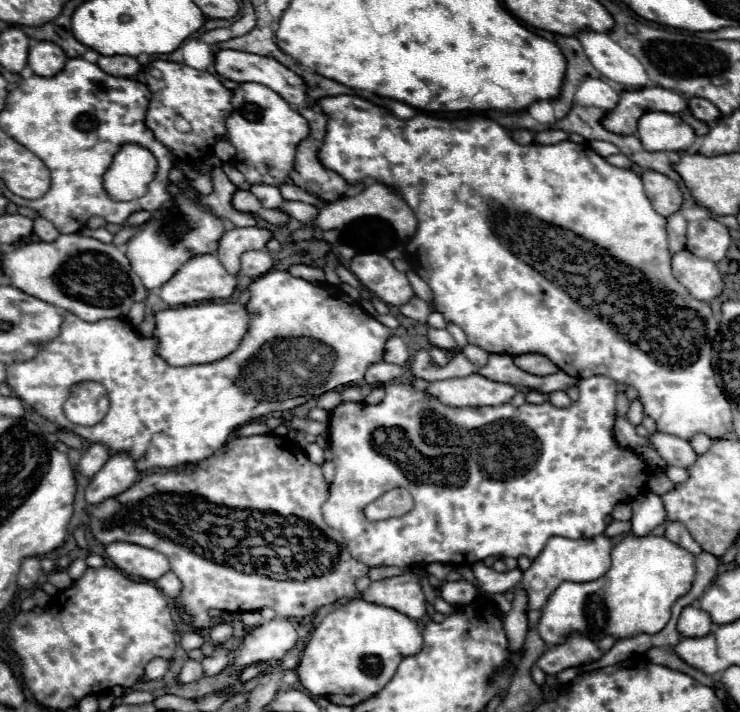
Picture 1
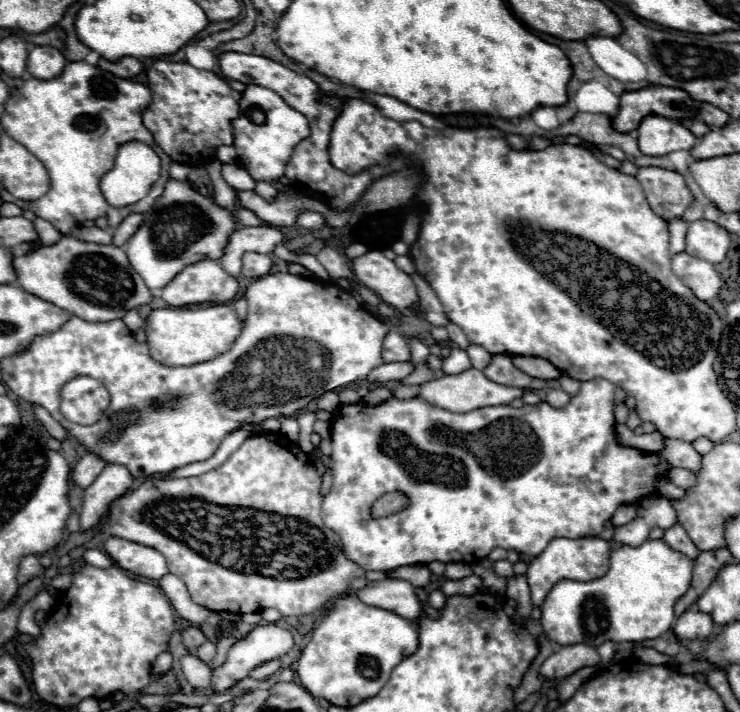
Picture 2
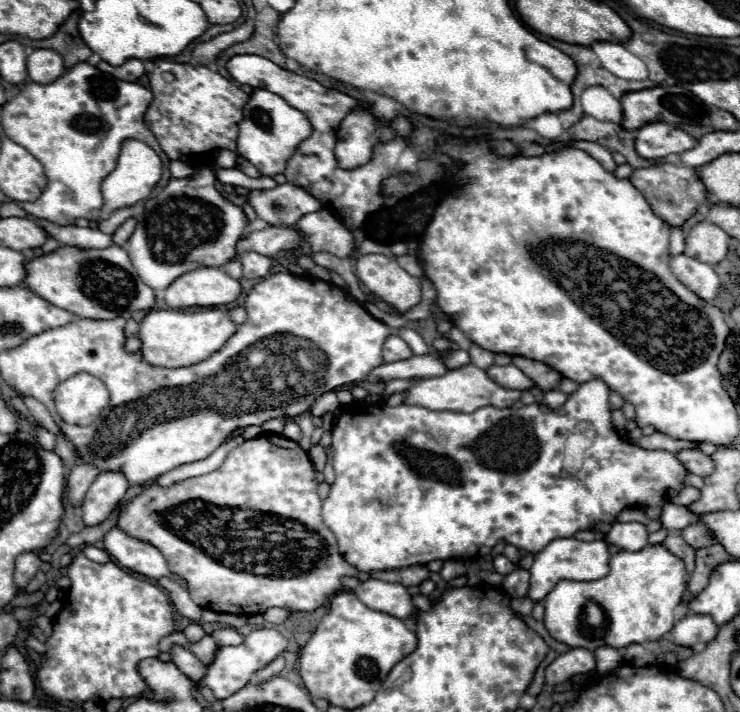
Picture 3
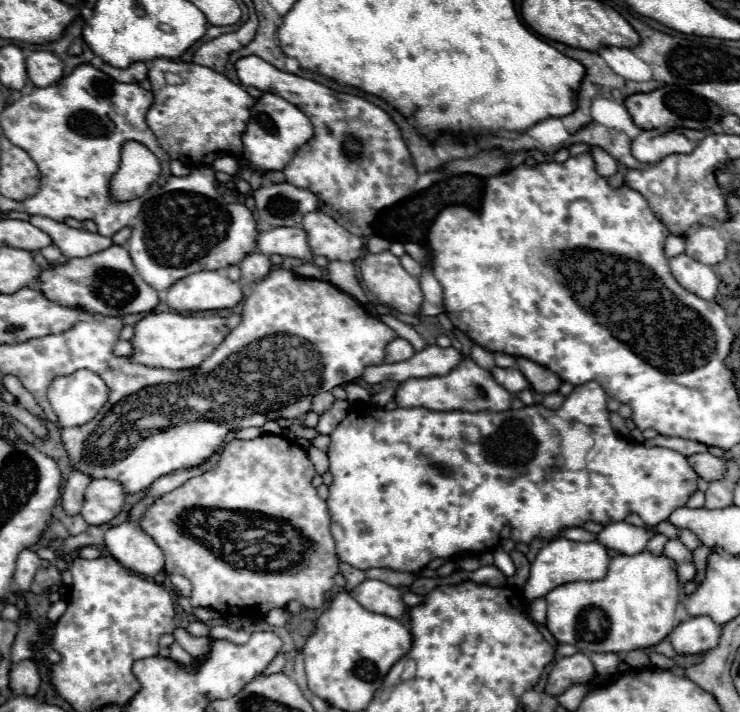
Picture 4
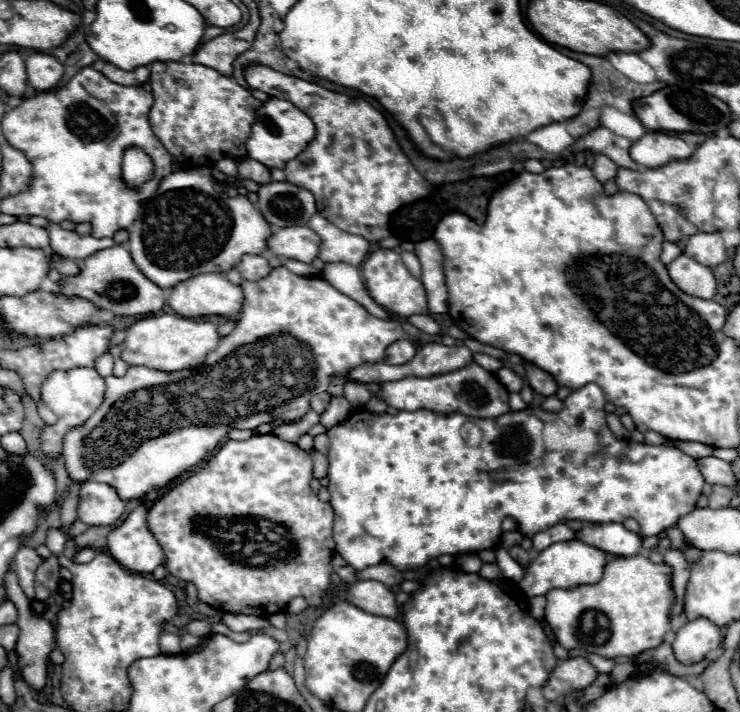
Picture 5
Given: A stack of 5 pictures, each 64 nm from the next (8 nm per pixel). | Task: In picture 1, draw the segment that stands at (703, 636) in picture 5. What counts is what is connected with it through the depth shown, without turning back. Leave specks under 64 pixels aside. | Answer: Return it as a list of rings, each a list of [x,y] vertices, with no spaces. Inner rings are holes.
[[[686,606],[678,618],[678,632],[684,638],[700,638],[706,636],[712,628],[710,616],[698,606]]]

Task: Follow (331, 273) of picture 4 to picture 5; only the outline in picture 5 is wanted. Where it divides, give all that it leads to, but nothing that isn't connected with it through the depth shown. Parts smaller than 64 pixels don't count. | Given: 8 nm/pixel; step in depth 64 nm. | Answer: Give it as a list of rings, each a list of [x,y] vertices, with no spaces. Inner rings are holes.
[[[328,264],[324,268],[324,276],[328,278],[328,282],[338,288],[342,294],[354,298],[356,302],[360,302],[364,308],[368,308],[368,312],[372,312],[378,318],[392,318],[392,314],[384,312],[378,304],[374,304],[370,300],[368,290],[362,284],[362,278],[358,274],[358,270],[350,264]]]

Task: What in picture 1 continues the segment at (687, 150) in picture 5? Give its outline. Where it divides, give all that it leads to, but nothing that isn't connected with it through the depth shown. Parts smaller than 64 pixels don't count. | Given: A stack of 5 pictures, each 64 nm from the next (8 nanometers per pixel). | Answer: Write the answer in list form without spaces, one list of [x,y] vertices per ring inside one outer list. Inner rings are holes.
[[[646,112],[638,120],[638,138],[648,152],[680,152],[696,142],[694,130],[680,116],[666,112]]]

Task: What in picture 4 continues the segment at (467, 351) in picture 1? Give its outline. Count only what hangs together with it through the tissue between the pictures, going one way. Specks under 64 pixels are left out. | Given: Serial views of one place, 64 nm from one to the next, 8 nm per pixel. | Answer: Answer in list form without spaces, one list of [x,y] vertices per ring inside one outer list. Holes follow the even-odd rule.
[[[478,344],[472,346],[470,350],[470,358],[476,360],[476,364],[480,364],[480,368],[488,368],[488,370],[494,370],[496,368],[496,362],[494,362],[494,354]]]

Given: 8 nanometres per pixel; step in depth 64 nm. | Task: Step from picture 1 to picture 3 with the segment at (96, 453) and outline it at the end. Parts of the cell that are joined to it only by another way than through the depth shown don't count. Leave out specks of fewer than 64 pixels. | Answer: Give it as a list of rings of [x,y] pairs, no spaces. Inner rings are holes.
[[[78,464],[72,468],[72,472],[68,476],[68,500],[72,506],[82,504],[84,494],[96,476],[98,476],[98,472],[90,464]]]

